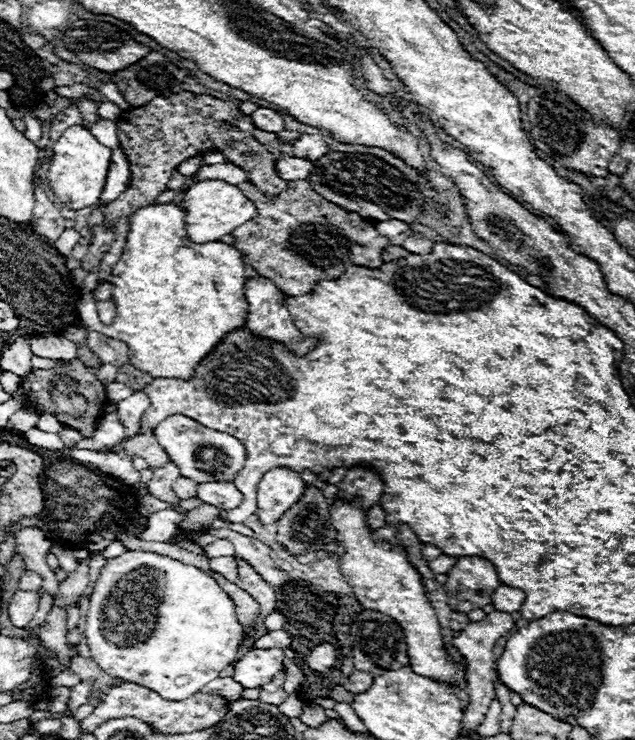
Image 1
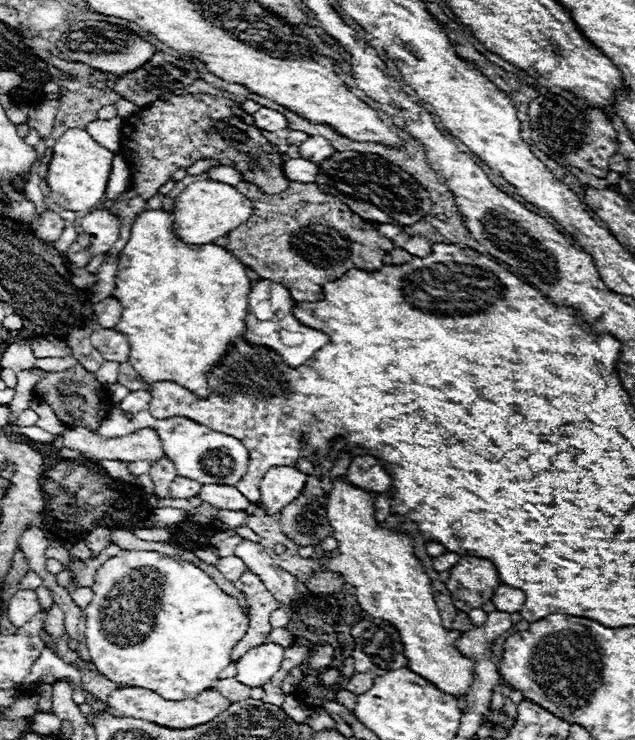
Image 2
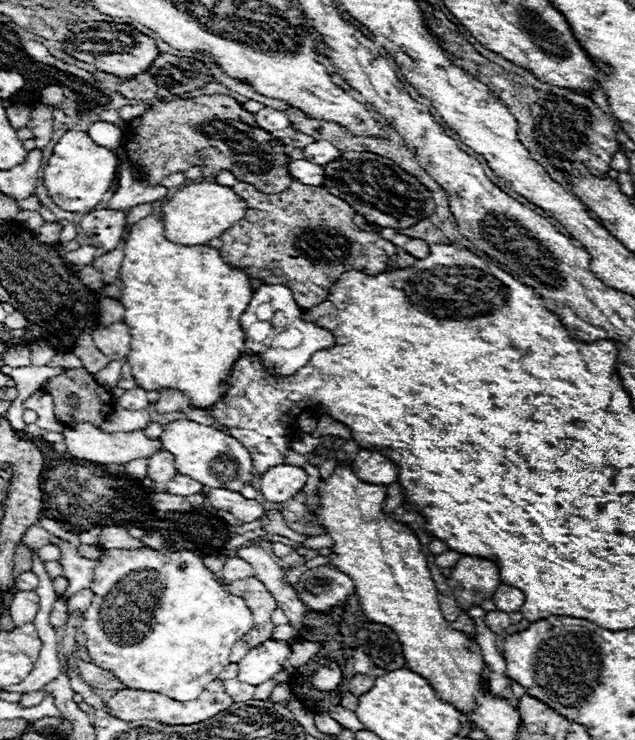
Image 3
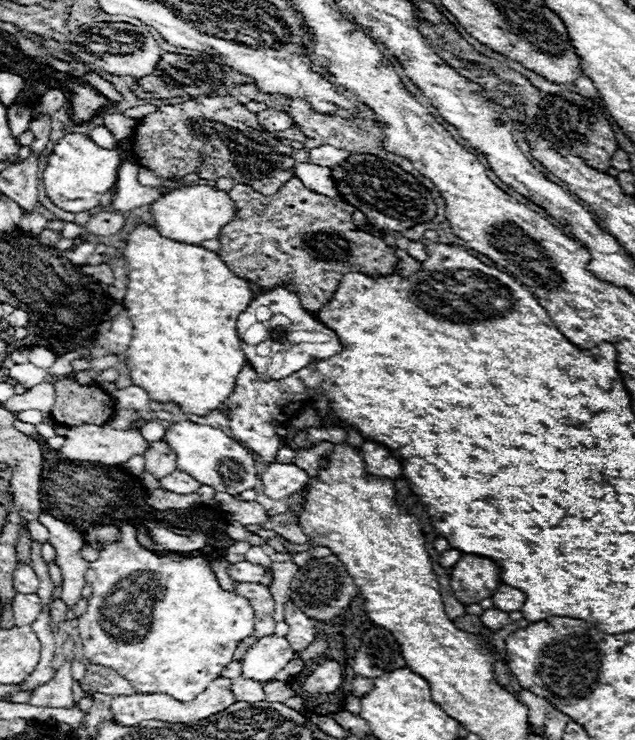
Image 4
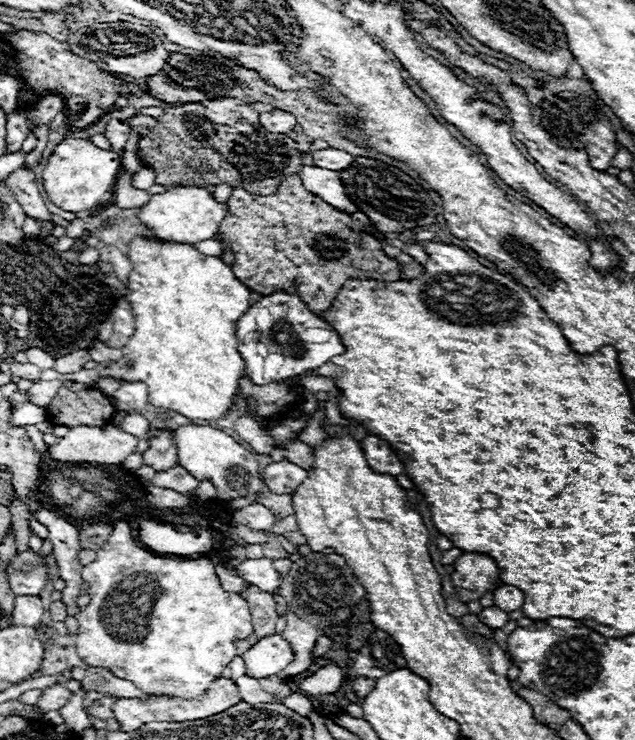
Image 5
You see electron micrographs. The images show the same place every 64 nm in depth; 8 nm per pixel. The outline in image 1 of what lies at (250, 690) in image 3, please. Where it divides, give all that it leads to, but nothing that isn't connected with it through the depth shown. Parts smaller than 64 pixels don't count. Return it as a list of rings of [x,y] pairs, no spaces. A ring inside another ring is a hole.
[[[218,678],[218,680],[212,680],[210,684],[206,684],[206,688],[202,688],[202,692],[214,692],[214,694],[224,696],[226,700],[234,702],[234,700],[242,698],[244,686],[238,684],[234,678]]]

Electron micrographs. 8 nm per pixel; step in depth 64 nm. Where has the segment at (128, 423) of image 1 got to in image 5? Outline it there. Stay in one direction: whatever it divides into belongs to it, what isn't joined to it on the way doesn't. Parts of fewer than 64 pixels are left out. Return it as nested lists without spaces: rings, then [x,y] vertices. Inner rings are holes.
[[[124,382],[110,400],[116,410],[140,412],[148,404],[148,386],[144,382]]]

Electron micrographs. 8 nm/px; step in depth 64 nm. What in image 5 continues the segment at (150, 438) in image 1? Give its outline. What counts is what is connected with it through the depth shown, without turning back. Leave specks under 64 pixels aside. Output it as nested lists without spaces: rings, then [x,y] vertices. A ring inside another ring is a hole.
[[[106,424],[104,428],[96,428],[96,426],[74,426],[70,428],[70,432],[60,438],[54,446],[48,448],[50,456],[58,462],[98,462],[98,464],[120,464],[130,452],[136,450],[138,438],[122,432],[120,428]]]

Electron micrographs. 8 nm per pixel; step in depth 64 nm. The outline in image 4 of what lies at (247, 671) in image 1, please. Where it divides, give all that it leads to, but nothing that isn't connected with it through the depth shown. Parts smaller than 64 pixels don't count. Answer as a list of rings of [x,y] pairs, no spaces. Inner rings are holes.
[[[266,636],[258,640],[242,658],[242,676],[258,682],[272,680],[278,670],[282,670],[294,658],[286,638]]]

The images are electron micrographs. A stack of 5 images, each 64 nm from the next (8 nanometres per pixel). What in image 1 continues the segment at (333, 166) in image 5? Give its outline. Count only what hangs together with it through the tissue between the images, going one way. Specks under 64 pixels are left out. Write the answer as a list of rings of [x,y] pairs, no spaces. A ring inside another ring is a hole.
[[[302,134],[298,140],[294,140],[294,156],[306,158],[306,160],[318,160],[328,154],[328,144],[322,136],[318,134]]]

